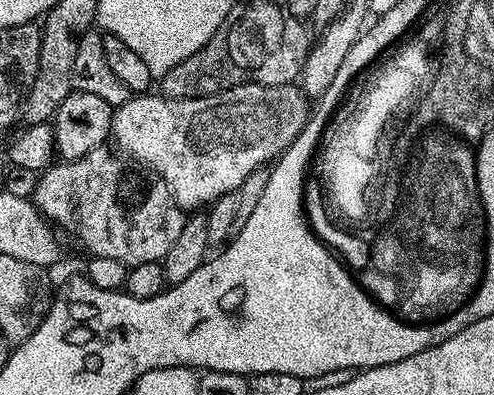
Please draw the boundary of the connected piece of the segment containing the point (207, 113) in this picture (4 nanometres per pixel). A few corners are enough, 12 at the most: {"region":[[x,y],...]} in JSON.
{"region":[[295,84],[135,94],[109,136],[184,210],[238,192],[309,123]]}

